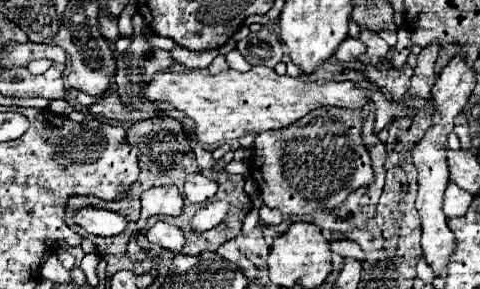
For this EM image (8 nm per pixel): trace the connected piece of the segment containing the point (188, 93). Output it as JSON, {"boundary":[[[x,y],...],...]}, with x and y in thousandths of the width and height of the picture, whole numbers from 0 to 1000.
{"boundary":[[[525,232],[513,253],[471,239],[454,260],[425,260],[425,246],[333,246],[317,266],[317,280],[304,294],[296,336],[304,349],[350,349],[371,384],[404,412],[404,474],[429,502],[467,495],[479,481],[496,481],[500,467],[529,453],[546,460],[558,446],[579,446],[592,433],[604,433],[633,405],[642,384],[671,370],[671,363],[696,363],[696,370],[725,370],[746,377],[758,370],[758,356],[771,343],[783,363],[783,426],[779,453],[788,460],[800,446],[821,405],[858,398],[858,384],[846,363],[808,349],[792,315],[767,315],[746,308],[729,280],[713,287],[646,287],[625,280],[604,260],[579,260],[571,239],[558,232]]]}

